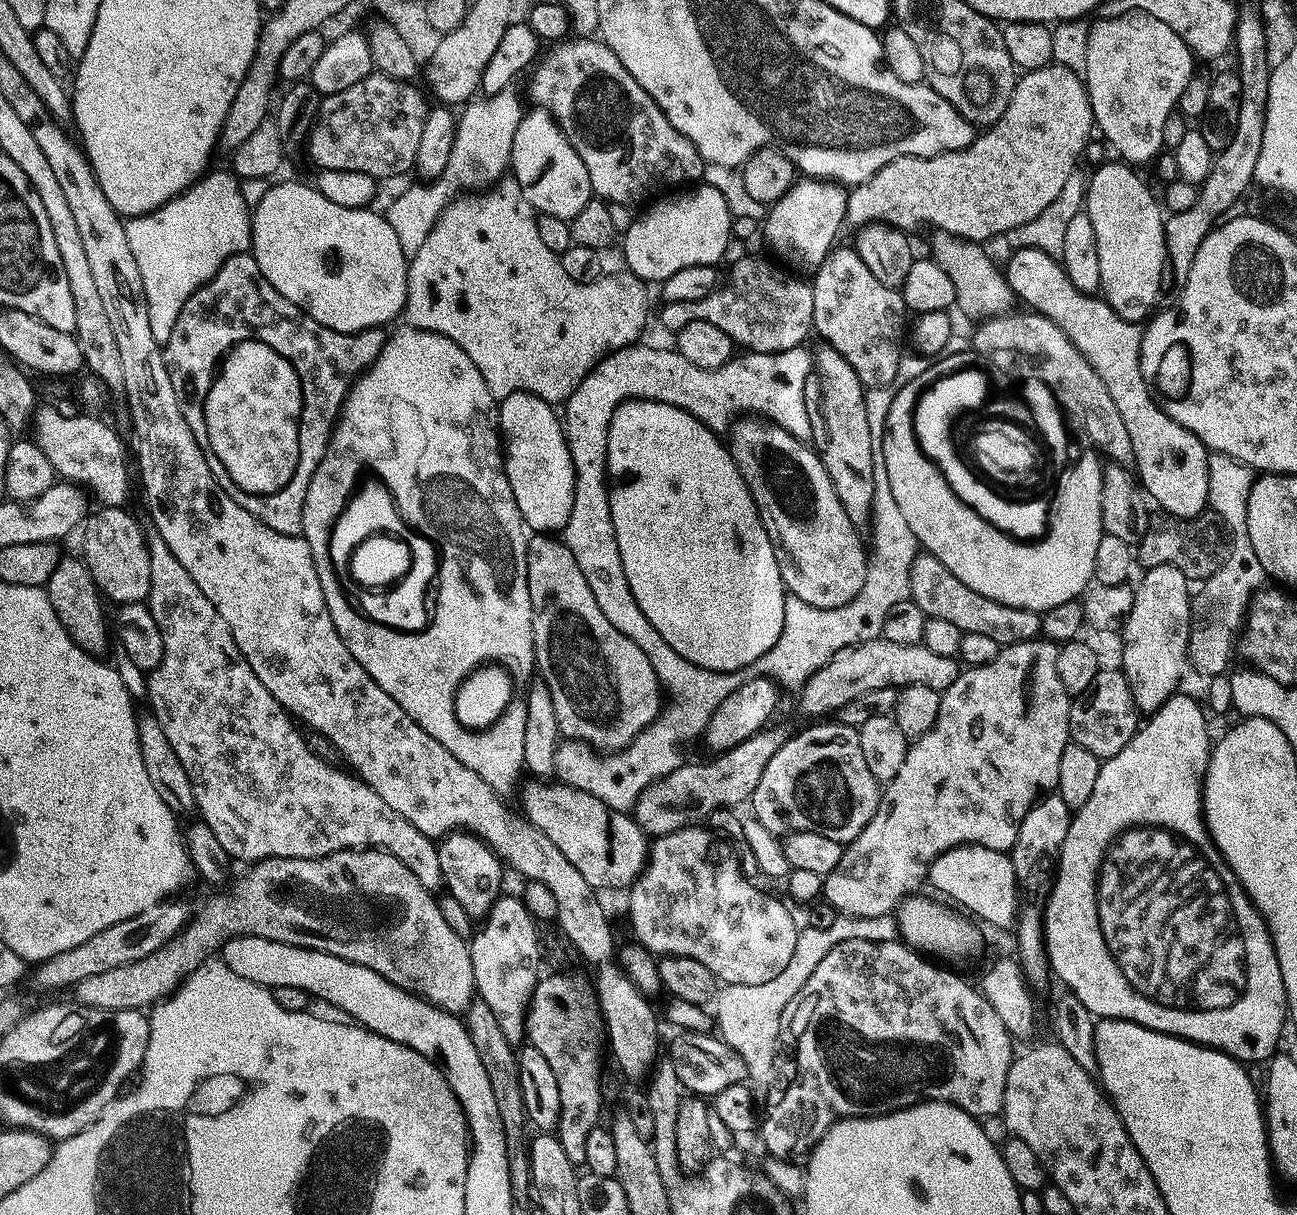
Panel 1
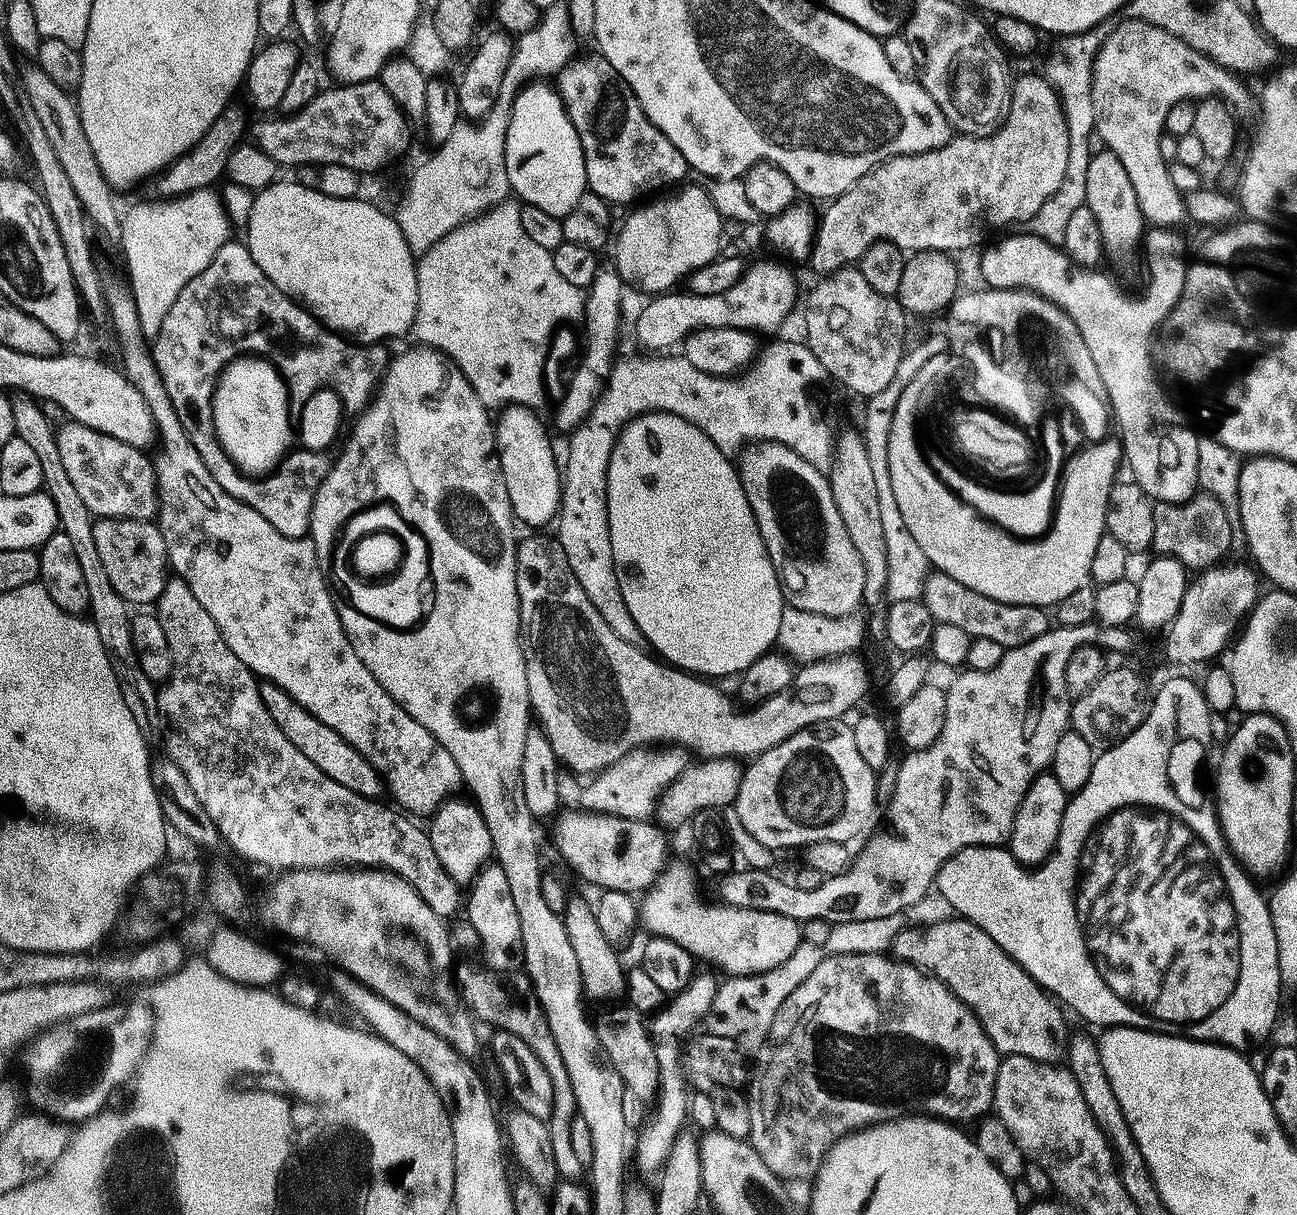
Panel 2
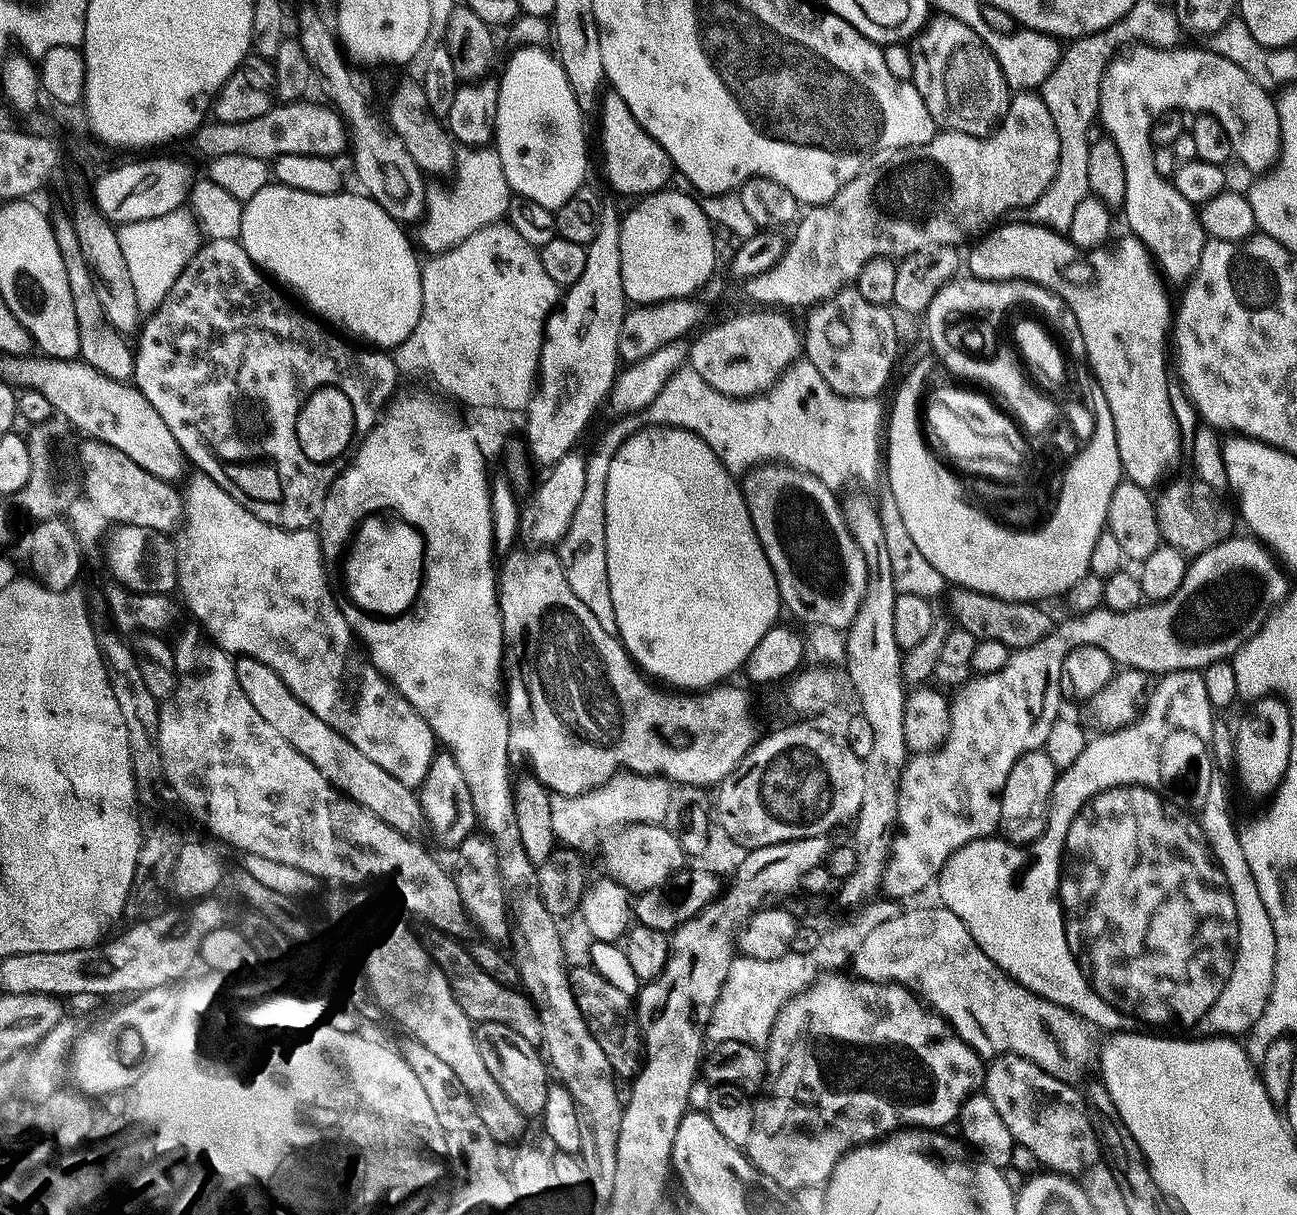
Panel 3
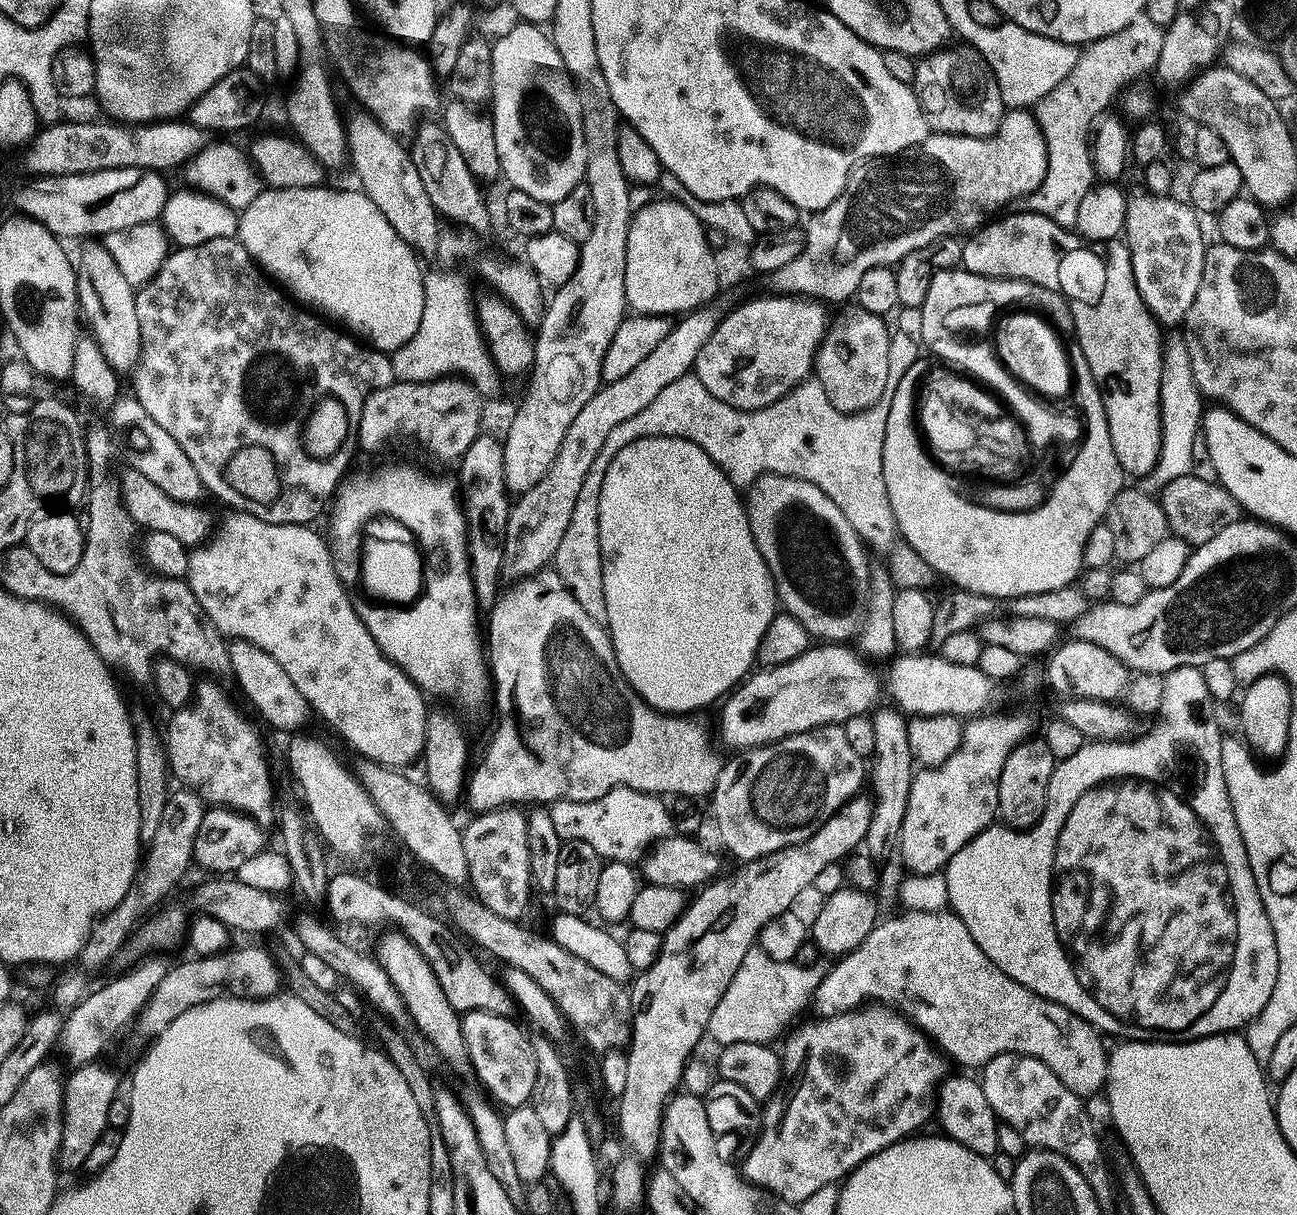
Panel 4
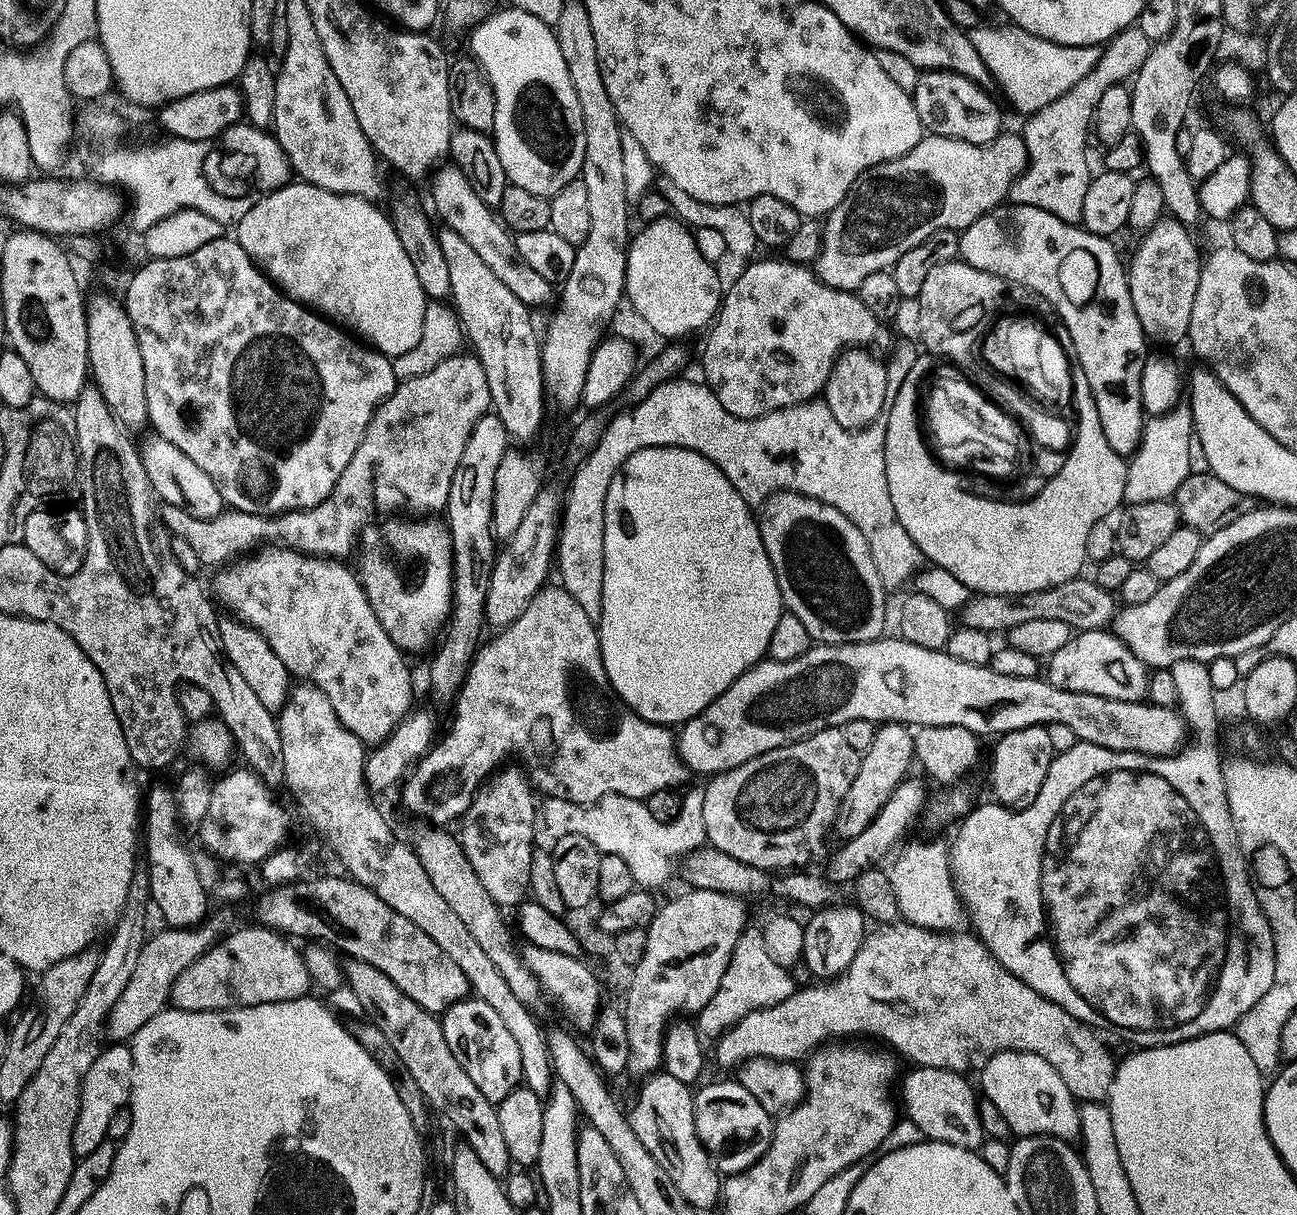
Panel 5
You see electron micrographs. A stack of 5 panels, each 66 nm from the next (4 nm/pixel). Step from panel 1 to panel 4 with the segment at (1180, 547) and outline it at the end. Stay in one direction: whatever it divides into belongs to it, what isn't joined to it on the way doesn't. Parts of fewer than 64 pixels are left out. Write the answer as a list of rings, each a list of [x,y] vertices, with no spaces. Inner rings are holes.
[[[1193,475],[1170,482],[1170,486],[1166,486],[1164,491],[1159,493],[1158,499],[1160,505],[1166,510],[1169,533],[1177,536],[1179,540],[1186,541],[1193,549],[1201,548],[1206,542],[1214,542],[1214,538],[1218,538],[1222,530],[1239,524],[1242,519],[1242,509],[1234,494],[1226,491],[1217,481],[1204,481]]]

